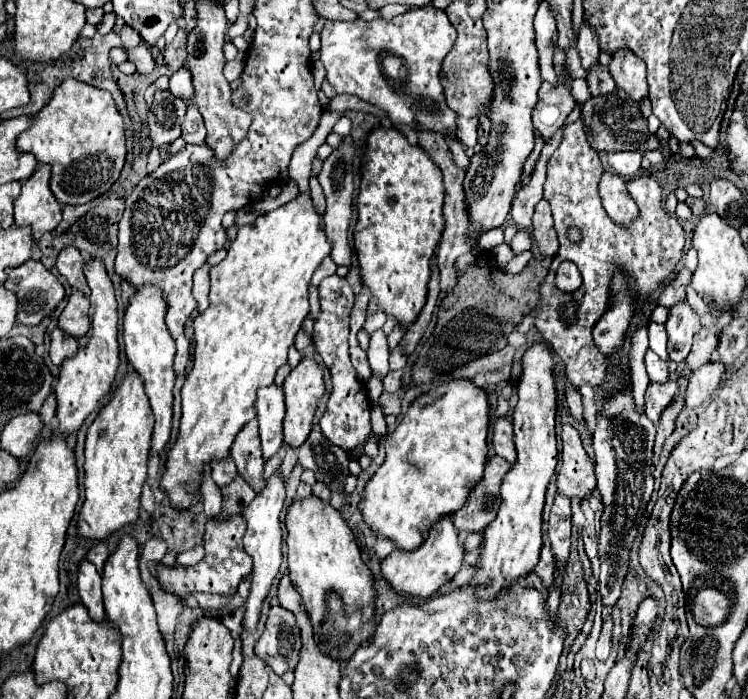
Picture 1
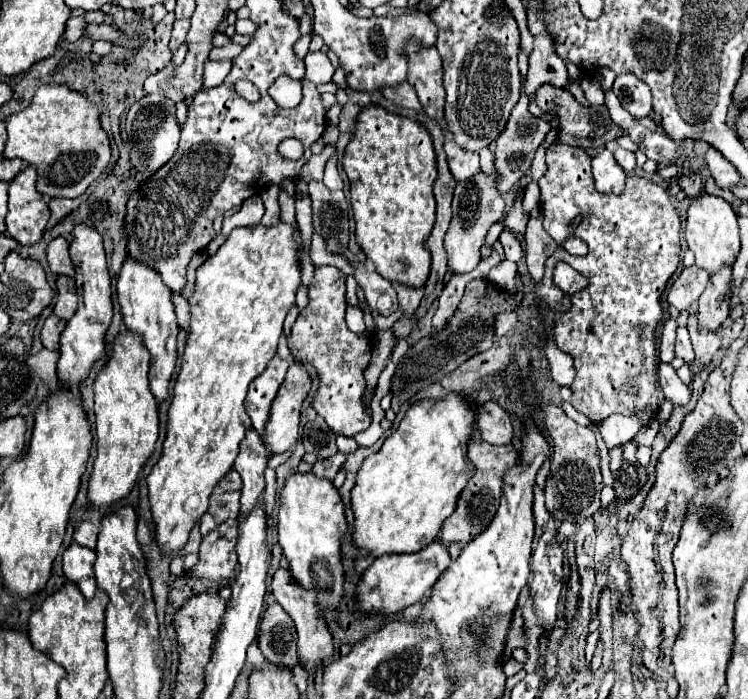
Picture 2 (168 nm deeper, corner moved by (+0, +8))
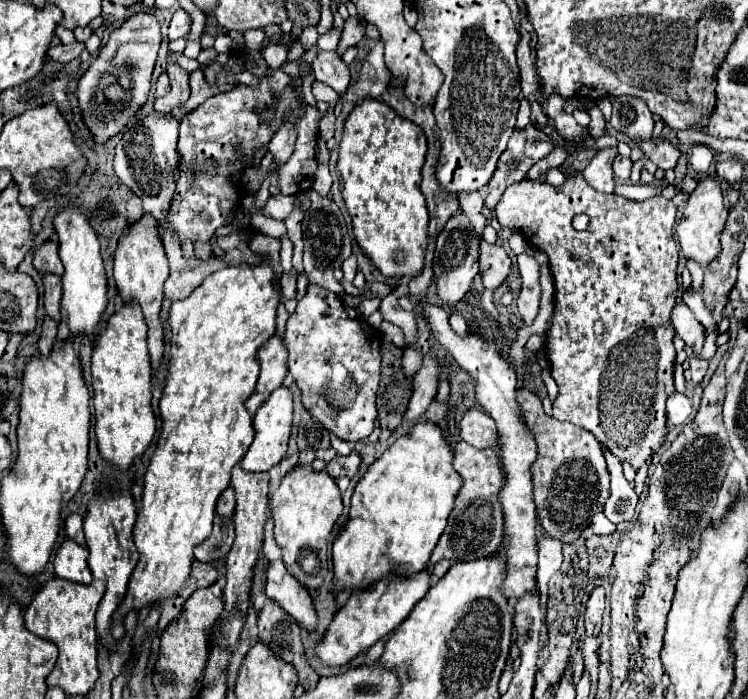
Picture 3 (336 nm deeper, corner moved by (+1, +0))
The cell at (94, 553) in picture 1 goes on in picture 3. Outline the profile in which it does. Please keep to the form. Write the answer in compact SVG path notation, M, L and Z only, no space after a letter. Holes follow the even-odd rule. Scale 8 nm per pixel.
M70 515L66 519L66 533L72 541L76 541L78 545L86 547L86 537L84 537L84 527L82 527L82 517L80 515Z

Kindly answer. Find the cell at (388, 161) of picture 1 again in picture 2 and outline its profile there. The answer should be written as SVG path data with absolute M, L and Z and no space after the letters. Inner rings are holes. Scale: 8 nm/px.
M367 105L357 115L353 139L345 147L343 171L351 183L355 235L363 253L391 283L423 287L431 269L425 241L435 223L433 181L437 177L429 131L419 121Z

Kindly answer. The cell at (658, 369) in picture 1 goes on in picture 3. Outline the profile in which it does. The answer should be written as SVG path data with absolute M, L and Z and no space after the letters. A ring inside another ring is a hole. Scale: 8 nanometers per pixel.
M674 391L666 401L666 411L668 411L668 423L670 425L682 425L692 415L692 403L684 393Z

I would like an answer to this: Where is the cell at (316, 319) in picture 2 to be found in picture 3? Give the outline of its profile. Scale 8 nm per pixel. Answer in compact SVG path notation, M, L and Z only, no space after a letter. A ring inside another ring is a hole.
M310 285L306 295L298 301L296 311L290 315L282 341L288 349L288 369L302 389L302 403L306 411L342 441L356 443L366 439L372 433L378 415L376 393L380 383L380 333L362 319L348 319L344 303L336 293Z

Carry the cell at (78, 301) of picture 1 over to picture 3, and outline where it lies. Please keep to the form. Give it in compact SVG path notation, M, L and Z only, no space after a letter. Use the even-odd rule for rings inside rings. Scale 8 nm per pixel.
M44 275L44 309L54 319L60 321L60 299L62 299L62 281L58 275Z

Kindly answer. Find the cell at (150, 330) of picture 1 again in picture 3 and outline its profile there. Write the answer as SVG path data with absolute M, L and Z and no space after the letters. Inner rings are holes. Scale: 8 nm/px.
M144 213L142 219L134 227L128 227L126 233L122 233L118 249L114 253L114 279L116 279L118 293L120 293L122 301L124 303L138 303L142 307L144 319L148 323L148 351L150 351L150 359L152 359L152 369L158 371L160 365L162 365L164 347L166 347L166 343L164 343L164 327L162 327L162 321L160 321L160 305L162 305L162 299L164 299L164 283L168 279L168 261L166 261L162 241L160 241L158 233L154 233L154 225L156 225L154 217L150 213Z

